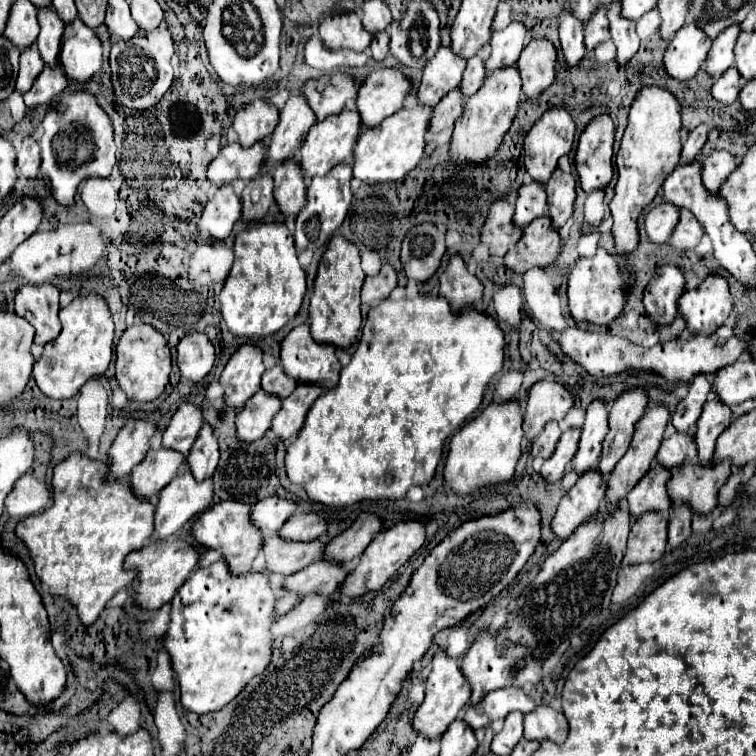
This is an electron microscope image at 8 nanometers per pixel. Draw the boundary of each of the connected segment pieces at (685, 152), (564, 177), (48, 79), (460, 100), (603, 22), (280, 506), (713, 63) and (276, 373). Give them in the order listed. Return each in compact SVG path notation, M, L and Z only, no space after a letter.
M698 125L694 131L688 133L688 139L682 145L682 153L680 153L680 163L682 165L688 165L696 159L696 153L704 147L706 137L708 137L708 127L706 125Z
M556 169L550 181L546 183L546 193L552 229L560 229L572 215L572 205L576 199L576 181L570 173Z
M44 69L42 75L38 77L38 81L34 83L34 89L30 89L30 93L26 93L24 103L26 107L32 111L38 105L46 105L50 107L56 97L68 87L68 79L62 73L62 69Z
M458 89L450 91L446 97L440 99L440 103L434 107L432 117L430 117L430 127L428 131L438 133L442 129L454 127L456 117L462 113L462 105L464 105L464 97L460 95Z
M598 9L598 13L594 13L594 17L584 27L584 43L588 51L594 51L604 41L610 41L608 19L606 19L606 9Z
M266 497L266 499L260 499L252 507L250 521L254 523L256 529L260 529L264 533L278 533L280 527L294 513L294 509L296 509L296 505L290 503L290 501L286 501L286 499Z
M730 25L730 29L724 29L714 41L708 51L708 57L702 65L702 69L712 75L720 77L726 69L734 65L734 41L738 39L738 25Z
M280 365L268 369L262 375L262 391L266 391L268 395L276 395L280 399L286 399L294 389L296 389L296 381L290 381L290 377L286 377L284 369Z

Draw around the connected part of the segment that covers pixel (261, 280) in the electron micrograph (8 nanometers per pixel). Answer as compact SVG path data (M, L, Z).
M248 223L234 243L234 265L220 293L222 319L236 337L264 339L278 333L300 311L306 275L298 265L294 237L284 223Z

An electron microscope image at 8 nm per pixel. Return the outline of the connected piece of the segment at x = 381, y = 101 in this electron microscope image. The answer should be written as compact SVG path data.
M374 69L358 89L356 109L364 127L376 127L386 117L402 109L402 101L410 91L410 81L400 69Z

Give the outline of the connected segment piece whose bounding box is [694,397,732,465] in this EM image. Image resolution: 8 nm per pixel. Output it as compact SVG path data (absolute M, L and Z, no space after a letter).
M716 397L704 405L694 433L694 443L698 447L698 465L710 463L718 435L730 425L730 415L730 407L722 405Z

